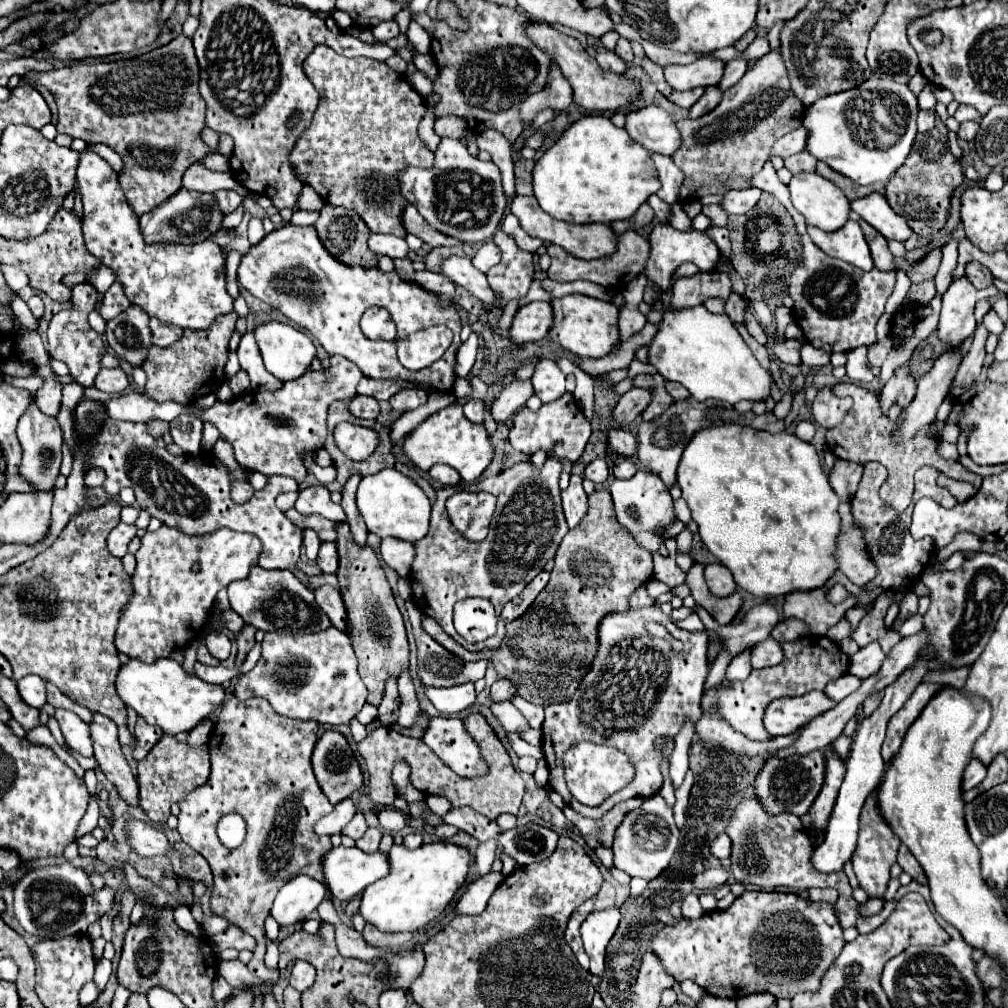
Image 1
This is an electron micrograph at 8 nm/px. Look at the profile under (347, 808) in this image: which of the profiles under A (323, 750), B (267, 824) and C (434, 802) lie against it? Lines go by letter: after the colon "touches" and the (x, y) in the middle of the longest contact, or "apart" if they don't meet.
A: touches (341, 800)
B: touches (318, 820)
C: apart

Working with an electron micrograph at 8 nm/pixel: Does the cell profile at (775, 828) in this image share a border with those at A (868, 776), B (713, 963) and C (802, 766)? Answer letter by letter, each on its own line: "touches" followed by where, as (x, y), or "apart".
A: touches (818, 870)
B: touches (838, 917)
C: touches (770, 814)

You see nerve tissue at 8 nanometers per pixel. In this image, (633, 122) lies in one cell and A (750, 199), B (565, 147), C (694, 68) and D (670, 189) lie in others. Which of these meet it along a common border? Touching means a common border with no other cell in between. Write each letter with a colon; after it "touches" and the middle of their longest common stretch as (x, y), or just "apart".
A: apart
B: touches (635, 141)
C: apart
D: touches (661, 153)

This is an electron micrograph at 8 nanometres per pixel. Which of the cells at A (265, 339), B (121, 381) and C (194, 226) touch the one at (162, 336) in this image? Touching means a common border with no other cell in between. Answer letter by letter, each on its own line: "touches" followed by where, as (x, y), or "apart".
A: apart
B: apart
C: apart

